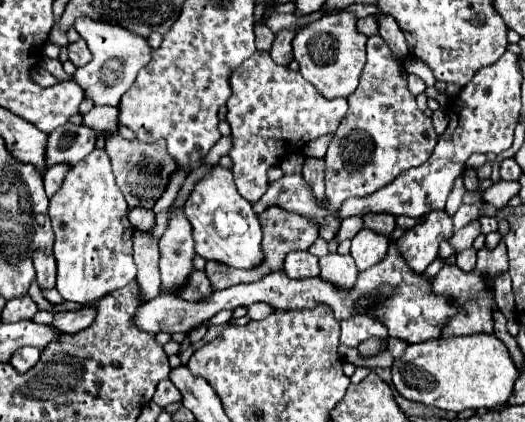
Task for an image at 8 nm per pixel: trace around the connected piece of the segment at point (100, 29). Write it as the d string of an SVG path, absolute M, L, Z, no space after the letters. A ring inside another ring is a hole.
M81 16L73 22L73 28L79 32L79 36L87 42L93 60L77 68L75 82L85 90L85 96L95 102L95 106L117 106L121 96L131 88L131 84L137 78L137 72L149 64L151 60L151 46L145 36L139 36L135 32L129 32L121 26L97 22L87 16Z

